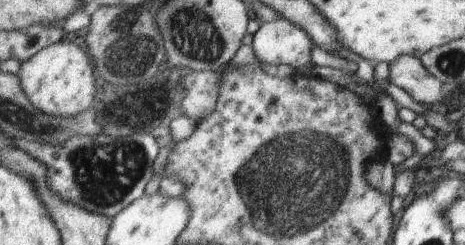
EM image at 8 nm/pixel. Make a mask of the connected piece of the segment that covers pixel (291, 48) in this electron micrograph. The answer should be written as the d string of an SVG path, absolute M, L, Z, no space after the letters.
M287 18L261 24L251 44L259 62L291 65L295 70L311 62L311 36Z

